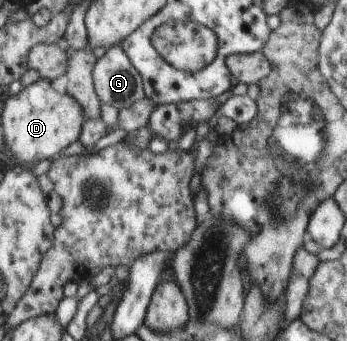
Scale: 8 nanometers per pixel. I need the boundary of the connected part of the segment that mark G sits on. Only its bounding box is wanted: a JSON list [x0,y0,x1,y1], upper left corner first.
[93,44,146,109]

